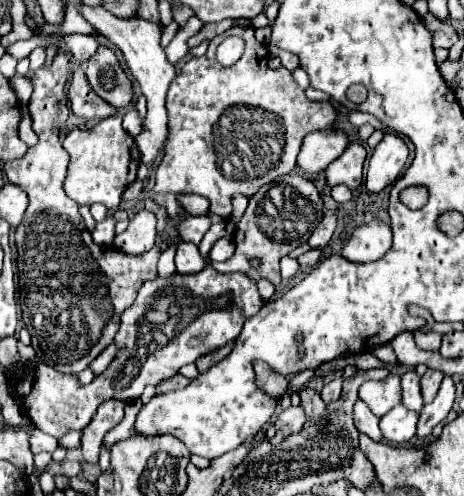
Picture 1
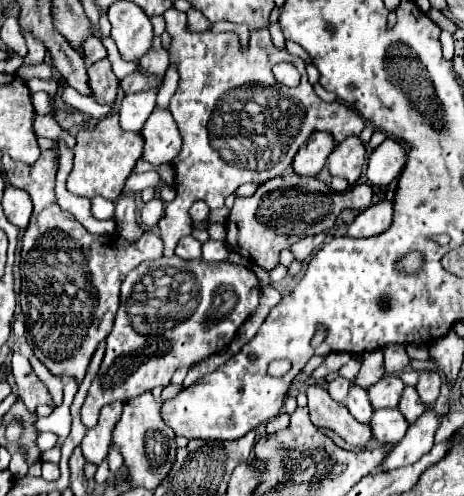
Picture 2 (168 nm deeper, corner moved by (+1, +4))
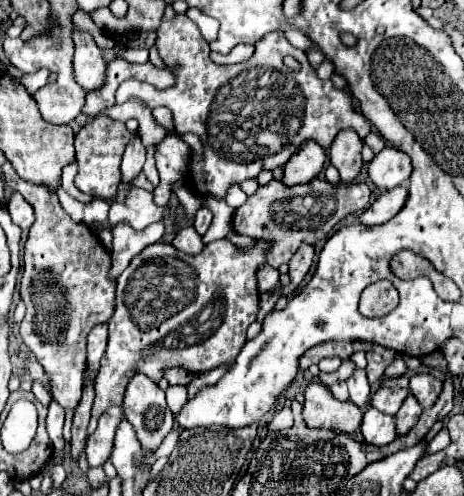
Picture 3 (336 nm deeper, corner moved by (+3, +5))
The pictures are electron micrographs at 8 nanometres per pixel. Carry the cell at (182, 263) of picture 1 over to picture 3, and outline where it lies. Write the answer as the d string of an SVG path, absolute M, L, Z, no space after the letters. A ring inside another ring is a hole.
M185 227L177 233L177 237L173 239L173 247L181 249L183 253L189 253L189 255L197 255L201 253L203 249L203 241L201 241L201 235L193 229L193 227Z

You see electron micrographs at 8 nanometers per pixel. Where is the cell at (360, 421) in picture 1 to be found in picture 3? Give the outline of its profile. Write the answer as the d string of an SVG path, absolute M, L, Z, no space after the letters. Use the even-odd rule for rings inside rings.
M355 369L355 373L347 379L349 385L349 401L353 401L357 407L365 407L371 395L371 385L367 381L367 375L363 369Z

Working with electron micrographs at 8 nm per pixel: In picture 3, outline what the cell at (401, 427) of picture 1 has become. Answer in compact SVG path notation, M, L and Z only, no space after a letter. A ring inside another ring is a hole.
M373 407L367 409L365 417L363 417L363 425L361 425L361 433L365 437L367 443L371 445L389 445L397 433L395 433L395 417L381 413Z

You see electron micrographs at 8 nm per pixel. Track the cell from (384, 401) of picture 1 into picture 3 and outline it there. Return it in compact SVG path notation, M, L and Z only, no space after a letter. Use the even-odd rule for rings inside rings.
M379 387L373 397L371 397L371 405L383 413L395 415L403 403L403 399L409 395L407 389L389 389L389 387Z

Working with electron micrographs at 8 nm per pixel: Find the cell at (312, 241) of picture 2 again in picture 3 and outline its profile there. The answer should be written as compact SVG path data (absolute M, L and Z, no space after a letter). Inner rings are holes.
M301 245L301 249L297 249L297 253L289 261L291 285L283 287L283 295L289 295L289 293L293 293L299 287L299 283L305 279L307 271L309 271L309 267L313 263L313 255L315 255L315 251L313 251L311 245Z

